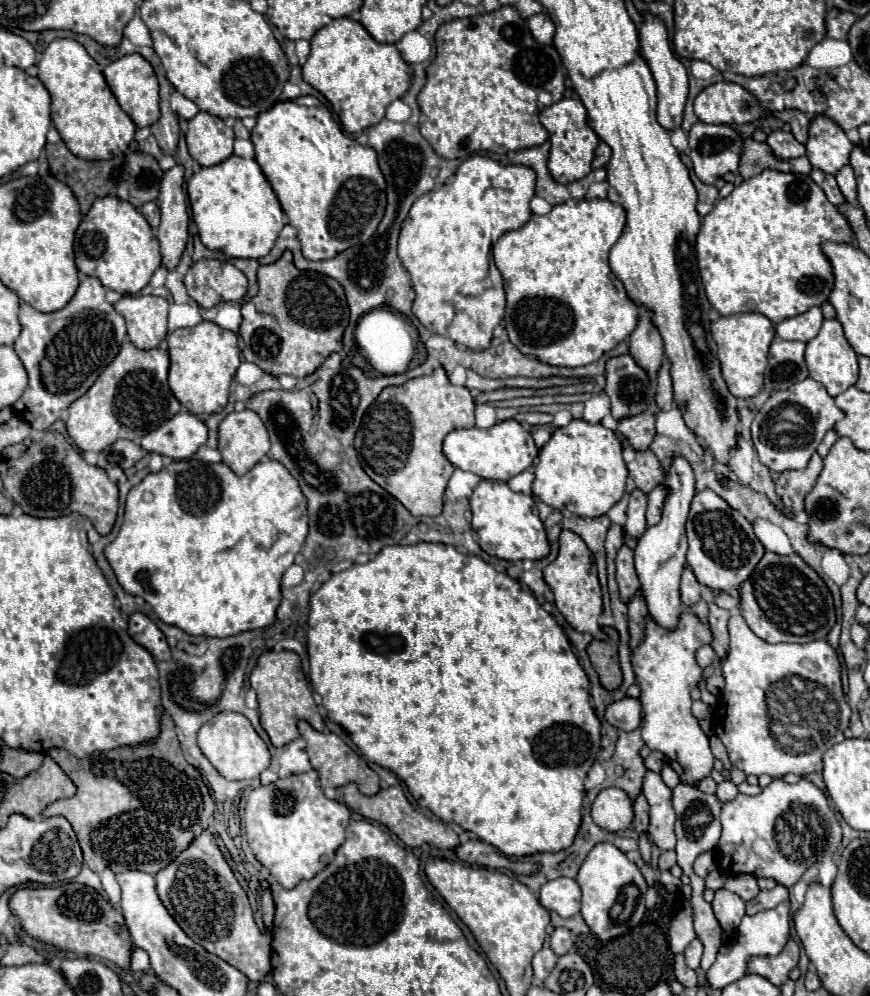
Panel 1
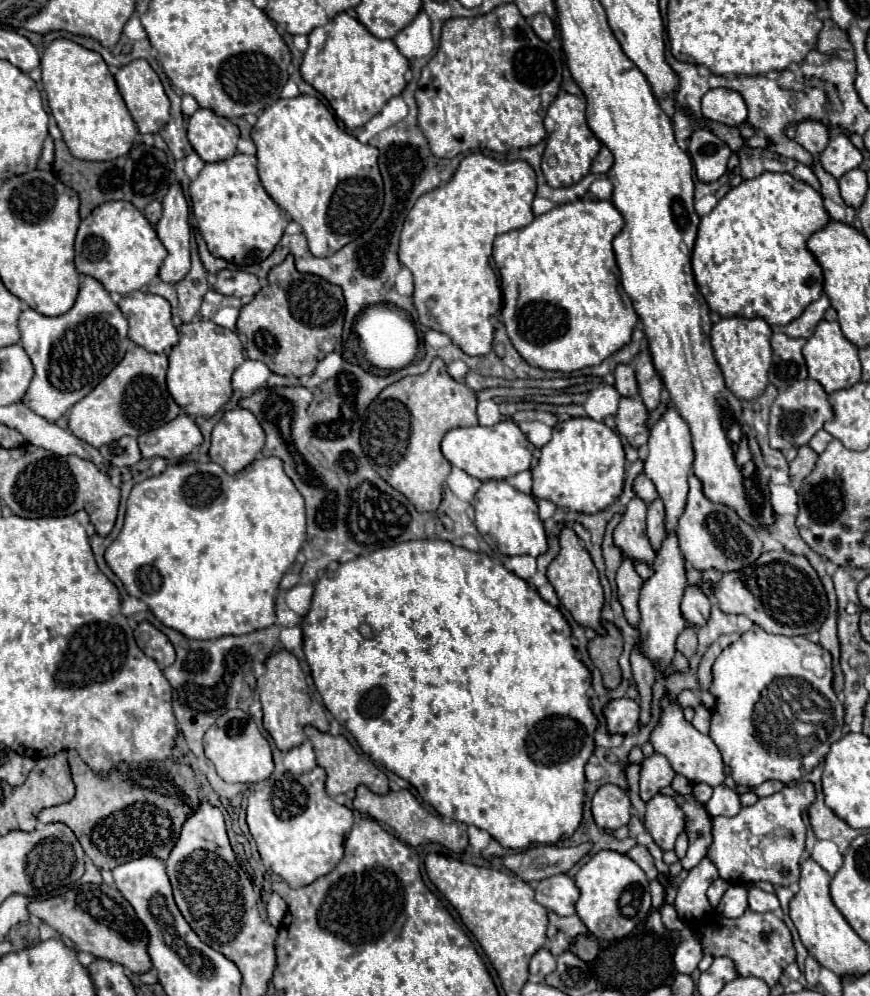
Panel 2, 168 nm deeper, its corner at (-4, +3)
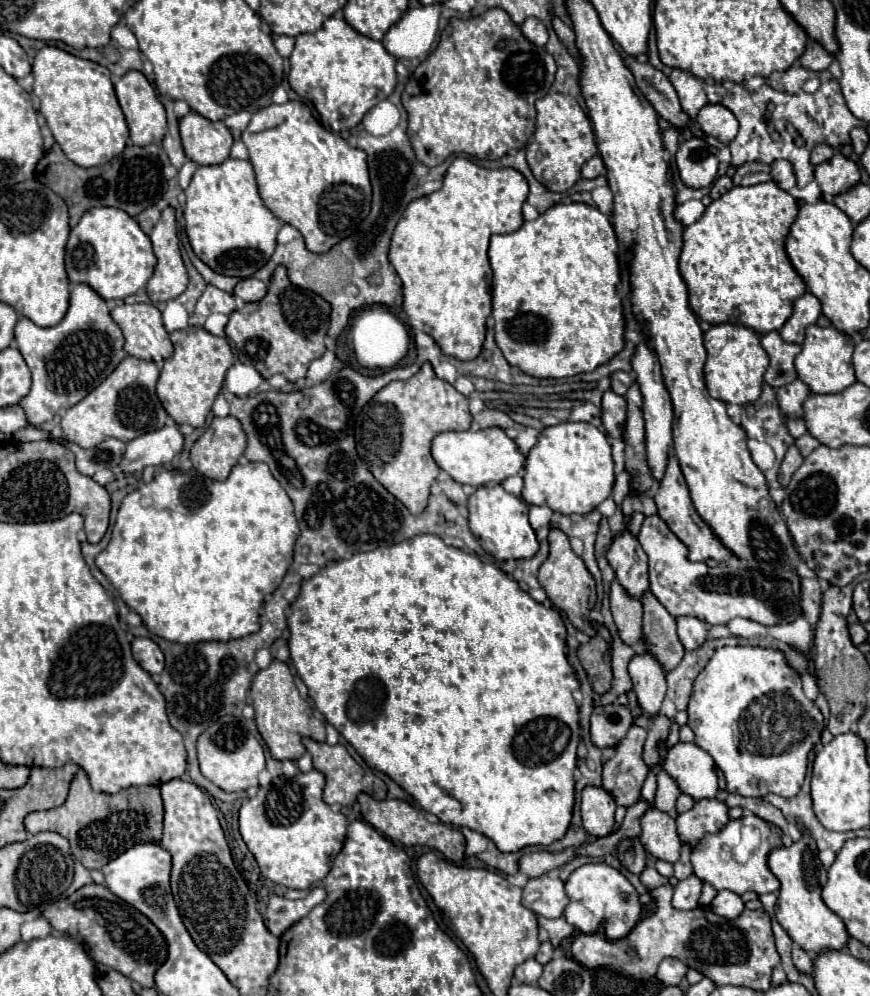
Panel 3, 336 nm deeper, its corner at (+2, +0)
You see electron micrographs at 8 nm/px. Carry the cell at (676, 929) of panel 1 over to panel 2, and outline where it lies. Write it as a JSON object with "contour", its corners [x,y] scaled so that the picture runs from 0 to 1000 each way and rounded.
{"contour":[[[809,861],[800,871],[791,876],[791,882],[779,890],[777,914],[784,924],[805,924],[811,916],[816,916],[816,906],[811,902],[814,890],[825,882],[823,869]]]}

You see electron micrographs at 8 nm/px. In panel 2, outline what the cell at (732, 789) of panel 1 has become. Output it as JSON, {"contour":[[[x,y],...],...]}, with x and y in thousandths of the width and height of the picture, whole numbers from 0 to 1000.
{"contour":[[[828,787],[821,791],[818,801],[809,807],[809,813],[814,813],[814,817],[818,817],[818,821],[823,819],[844,819],[851,815],[851,801],[844,793],[839,793],[837,789]]]}

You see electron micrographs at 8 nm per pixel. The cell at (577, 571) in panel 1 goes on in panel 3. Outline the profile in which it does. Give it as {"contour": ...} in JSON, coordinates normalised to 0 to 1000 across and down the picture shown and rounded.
{"contour":[[[634,531],[630,537],[630,543],[632,543],[632,557],[618,573],[618,583],[621,583],[623,591],[628,593],[630,601],[634,603],[634,607],[639,611],[648,613],[662,632],[680,638],[683,634],[678,632],[678,613],[685,605],[685,585],[683,585],[678,573],[674,571],[671,563],[655,551],[653,539],[644,531]]]}

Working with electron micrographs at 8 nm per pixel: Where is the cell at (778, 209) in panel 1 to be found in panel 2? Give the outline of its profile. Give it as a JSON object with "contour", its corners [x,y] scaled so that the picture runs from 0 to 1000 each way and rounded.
{"contour":[[[878,173],[871,179],[855,181],[841,189],[823,209],[805,221],[800,245],[795,251],[795,273],[800,287],[816,311],[828,317],[878,319],[885,327],[903,327],[917,319],[924,309],[945,295],[945,269],[926,249],[926,241],[952,225],[954,217],[945,197],[910,175]]]}

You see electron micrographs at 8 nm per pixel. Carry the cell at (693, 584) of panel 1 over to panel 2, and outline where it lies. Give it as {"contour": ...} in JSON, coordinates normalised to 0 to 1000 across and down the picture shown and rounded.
{"contour":[[[791,588],[782,604],[782,616],[789,622],[789,627],[807,631],[816,620],[816,608],[816,600],[809,594],[805,594],[805,590]]]}

